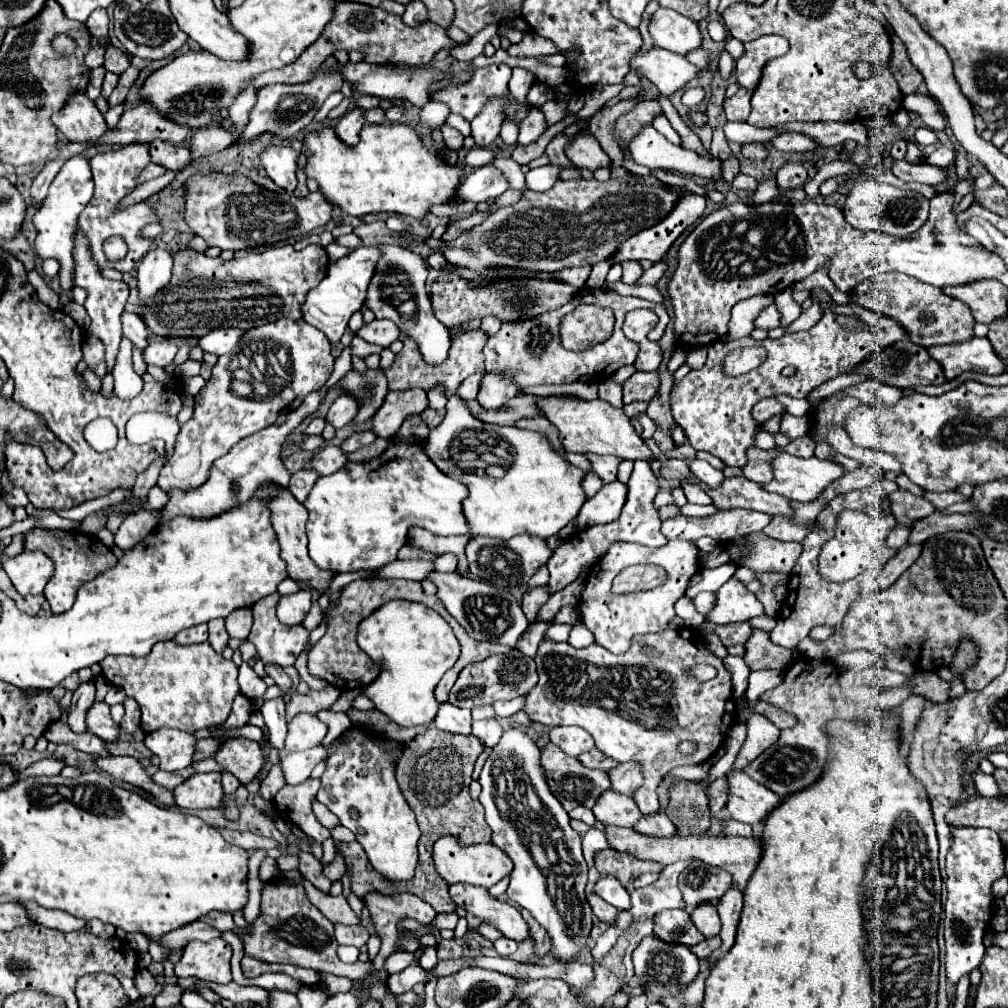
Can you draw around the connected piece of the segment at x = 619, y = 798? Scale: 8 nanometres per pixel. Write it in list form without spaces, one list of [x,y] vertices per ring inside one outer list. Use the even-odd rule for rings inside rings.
[[[610,789],[600,795],[600,799],[592,807],[592,811],[600,823],[616,825],[616,827],[634,827],[636,821],[640,821],[640,817],[642,817],[642,813],[632,797],[620,795]]]

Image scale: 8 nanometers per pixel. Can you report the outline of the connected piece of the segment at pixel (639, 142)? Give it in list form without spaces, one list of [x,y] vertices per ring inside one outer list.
[[[654,127],[642,129],[630,141],[630,153],[636,163],[652,167],[652,169],[664,167],[674,173],[698,175],[706,179],[712,179],[714,175],[722,175],[720,159],[706,159],[694,151],[676,147],[664,135],[660,135]]]

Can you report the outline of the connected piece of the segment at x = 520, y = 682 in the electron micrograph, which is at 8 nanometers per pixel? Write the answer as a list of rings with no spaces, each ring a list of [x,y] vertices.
[[[510,651],[506,655],[492,655],[484,659],[482,663],[472,663],[460,671],[460,677],[456,679],[448,701],[456,707],[474,709],[478,705],[490,705],[500,699],[514,699],[530,693],[530,689],[536,685],[538,673],[534,659],[526,657],[520,651]]]

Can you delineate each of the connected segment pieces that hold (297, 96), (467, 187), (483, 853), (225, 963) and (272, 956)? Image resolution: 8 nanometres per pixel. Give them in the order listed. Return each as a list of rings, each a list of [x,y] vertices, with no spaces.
[[[318,73],[312,81],[308,83],[298,83],[298,85],[280,85],[280,83],[272,83],[266,85],[258,91],[258,101],[250,111],[250,119],[248,125],[244,127],[244,131],[238,137],[238,143],[248,143],[254,137],[262,135],[262,133],[274,133],[280,139],[292,139],[294,135],[298,135],[300,131],[304,131],[316,111],[322,107],[322,103],[334,93],[340,91],[342,87],[342,79],[338,73]]]
[[[484,165],[474,169],[458,189],[460,201],[480,203],[490,197],[498,197],[508,189],[508,179],[494,165]]]
[[[440,837],[434,843],[434,861],[436,861],[436,871],[450,885],[470,883],[470,885],[480,885],[480,887],[490,889],[500,879],[512,873],[512,859],[494,843],[480,843],[480,845],[464,847],[458,843],[456,837]]]
[[[214,939],[214,941],[190,941],[184,947],[182,959],[176,963],[176,975],[178,977],[198,977],[202,981],[212,981],[212,983],[230,983],[232,973],[230,973],[230,957],[232,957],[232,947],[224,939]]]
[[[268,881],[262,889],[262,913],[252,925],[252,933],[244,937],[244,953],[266,963],[288,963],[318,973],[332,973],[338,977],[358,979],[366,973],[370,963],[342,963],[336,957],[338,943],[334,939],[334,925],[310,903],[304,885],[286,885],[284,881]]]

